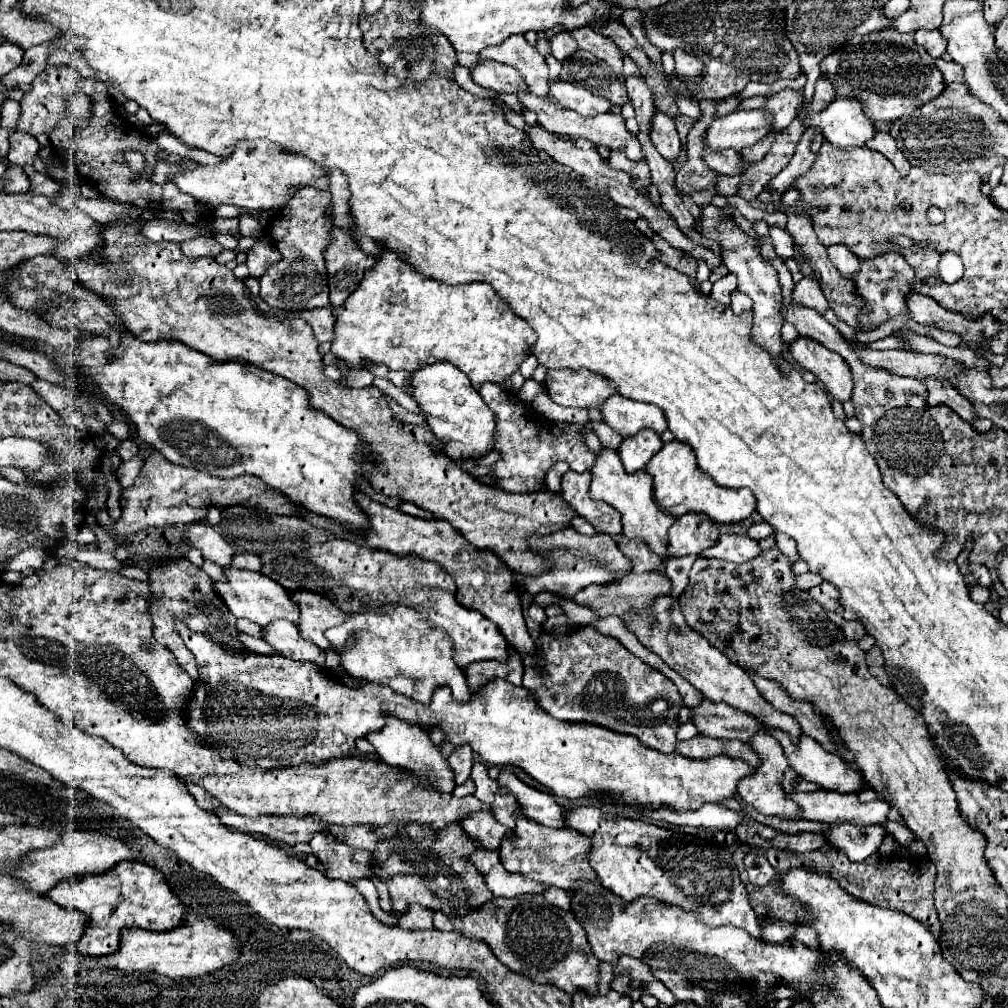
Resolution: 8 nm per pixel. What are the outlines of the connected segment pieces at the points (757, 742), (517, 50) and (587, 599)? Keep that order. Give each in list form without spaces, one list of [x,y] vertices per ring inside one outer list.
[[[757,732],[757,736],[753,736],[753,740],[749,742],[753,746],[753,750],[757,754],[761,754],[763,764],[757,768],[757,772],[753,776],[747,776],[745,780],[741,780],[741,784],[737,786],[737,792],[741,796],[741,800],[745,804],[751,804],[759,814],[765,816],[777,816],[783,820],[799,820],[799,806],[789,798],[789,794],[783,790],[781,780],[785,770],[789,768],[789,760],[783,754],[781,744],[777,744],[777,740],[773,740],[767,732]]]
[[[521,34],[509,36],[509,40],[505,40],[499,46],[485,48],[479,56],[485,60],[495,60],[495,62],[501,62],[501,64],[507,64],[519,70],[519,74],[523,76],[523,80],[529,86],[529,92],[537,96],[549,94],[549,82],[547,82],[549,70],[547,70],[545,58]]]
[[[629,572],[629,576],[625,576],[625,580],[621,580],[621,584],[617,584],[617,588],[613,588],[613,584],[593,584],[583,588],[581,592],[577,592],[577,596],[573,598],[577,604],[591,608],[597,616],[623,616],[625,612],[633,610],[633,612],[641,612],[647,606],[651,606],[655,602],[657,596],[671,596],[671,580],[661,574],[661,572]]]

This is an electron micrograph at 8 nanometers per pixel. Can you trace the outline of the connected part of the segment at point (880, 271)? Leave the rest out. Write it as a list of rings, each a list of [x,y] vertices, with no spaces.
[[[885,252],[885,254],[879,254],[875,258],[861,260],[861,268],[857,274],[851,276],[851,280],[855,280],[857,296],[861,296],[865,300],[865,306],[861,308],[861,312],[857,316],[863,330],[875,330],[883,322],[887,322],[899,314],[911,318],[907,298],[909,298],[909,294],[913,294],[915,270],[905,262],[905,258],[901,254]]]

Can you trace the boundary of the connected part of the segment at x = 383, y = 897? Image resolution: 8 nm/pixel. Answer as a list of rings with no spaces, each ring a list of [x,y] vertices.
[[[376,876],[371,878],[371,880],[375,883],[379,904],[381,905],[382,910],[386,913],[390,913],[393,910],[392,906],[390,905],[387,906],[387,908],[385,907],[386,904],[391,904],[391,898],[387,886]]]

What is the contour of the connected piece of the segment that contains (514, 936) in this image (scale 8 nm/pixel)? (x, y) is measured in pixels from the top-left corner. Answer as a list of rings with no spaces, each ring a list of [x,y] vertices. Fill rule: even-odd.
[[[521,894],[515,898],[493,898],[467,916],[449,918],[441,910],[433,910],[433,926],[439,930],[457,930],[471,938],[485,940],[495,956],[513,972],[519,972],[533,982],[553,984],[569,994],[585,990],[597,992],[599,960],[589,952],[585,930],[577,926],[575,918],[549,904],[541,894]]]

